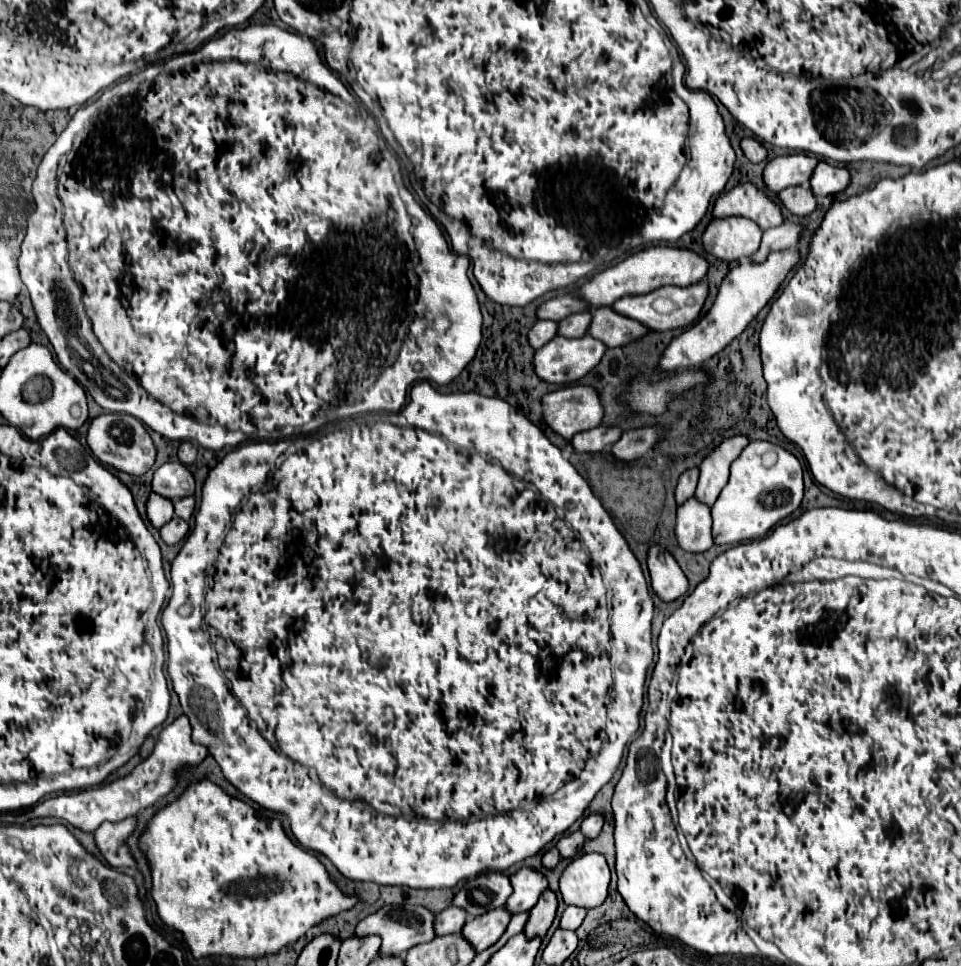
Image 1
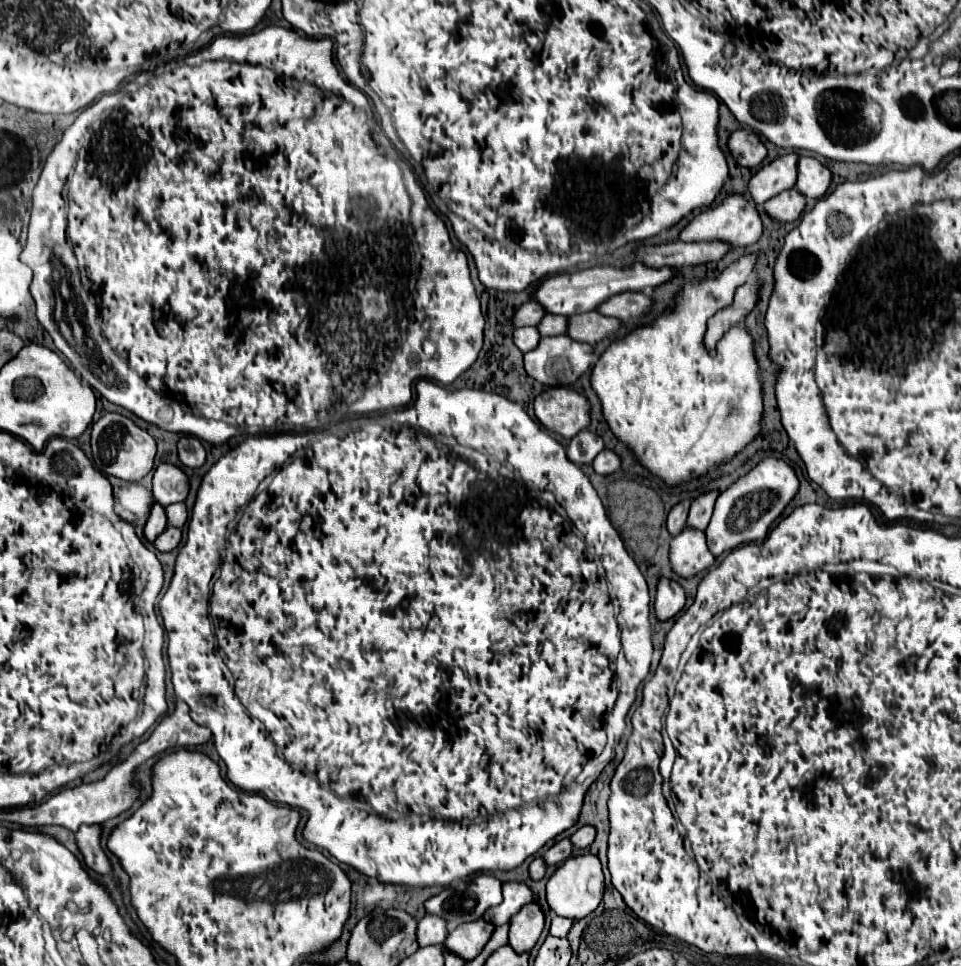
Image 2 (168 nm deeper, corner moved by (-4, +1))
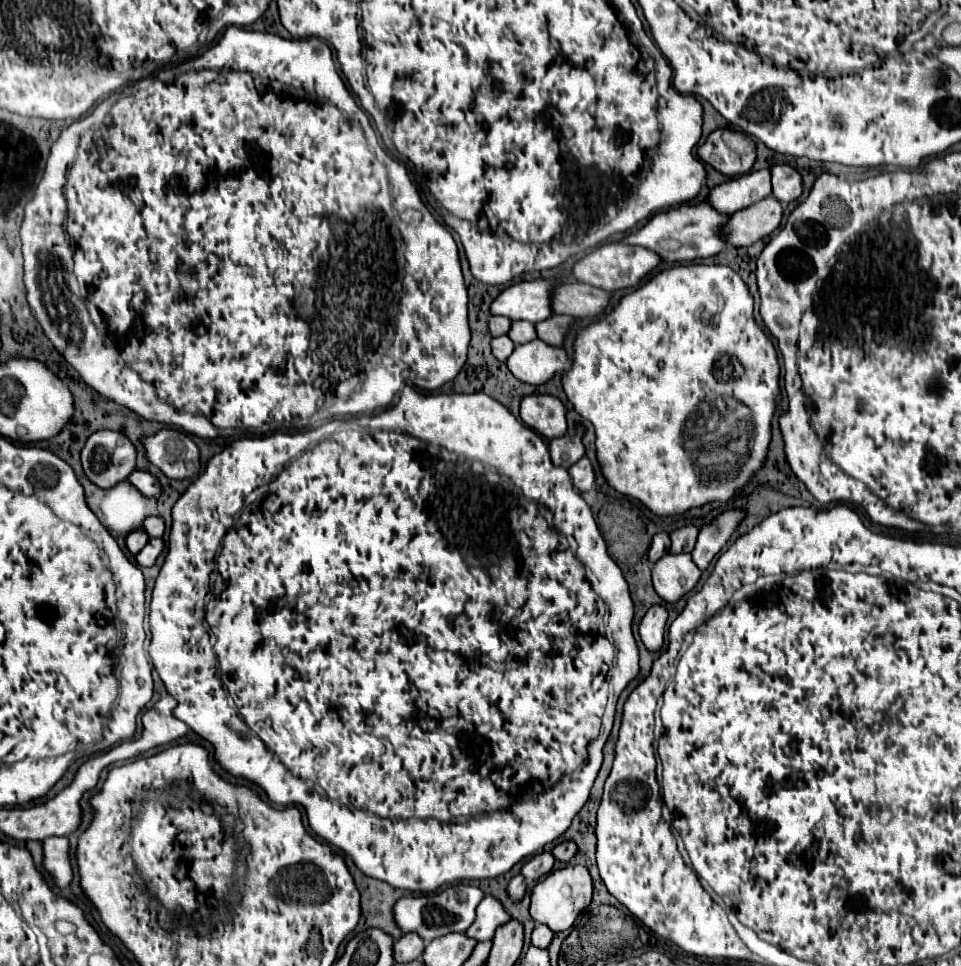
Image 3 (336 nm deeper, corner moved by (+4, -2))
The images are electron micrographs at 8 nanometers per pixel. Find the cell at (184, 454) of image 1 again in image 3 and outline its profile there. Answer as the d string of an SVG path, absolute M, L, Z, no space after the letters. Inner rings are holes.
M163 429L145 441L147 459L171 479L195 477L201 469L197 445L185 431ZM167 443L167 449L165 449Z

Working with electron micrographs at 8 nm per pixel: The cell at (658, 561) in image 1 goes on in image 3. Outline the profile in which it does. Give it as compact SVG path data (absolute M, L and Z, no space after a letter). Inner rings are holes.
M653 605L645 613L641 625L639 625L639 635L641 641L649 651L657 651L663 645L663 633L665 633L665 623L667 623L667 609L663 605Z

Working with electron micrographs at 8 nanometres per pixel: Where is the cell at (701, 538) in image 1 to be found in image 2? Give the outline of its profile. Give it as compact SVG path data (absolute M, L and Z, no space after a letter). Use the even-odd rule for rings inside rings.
M685 530L671 540L669 560L673 572L681 578L691 578L715 562L705 544L705 534Z

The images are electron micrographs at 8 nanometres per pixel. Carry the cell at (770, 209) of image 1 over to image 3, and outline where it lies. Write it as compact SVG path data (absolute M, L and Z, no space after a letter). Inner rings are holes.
M709 203L679 205L675 209L657 213L645 227L641 227L639 231L625 237L623 243L647 247L647 249L659 253L663 257L663 261L669 261L669 263L713 257L727 247L727 243L723 239L723 231L727 227L727 215L729 213L721 213L715 207L709 207Z

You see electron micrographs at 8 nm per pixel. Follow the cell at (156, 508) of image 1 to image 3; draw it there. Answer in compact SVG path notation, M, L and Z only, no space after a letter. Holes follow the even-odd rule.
M143 529L133 531L133 533L127 535L127 549L129 549L133 555L137 555L137 553L145 547L147 541L149 541L149 535L147 535Z

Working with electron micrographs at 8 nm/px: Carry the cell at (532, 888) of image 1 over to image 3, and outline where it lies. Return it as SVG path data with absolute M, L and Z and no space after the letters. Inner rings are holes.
M485 895L485 899L477 907L477 917L475 917L473 925L467 929L467 935L477 941L493 939L495 929L499 925L507 923L509 919L511 917L509 917L507 909L501 905L501 901L495 899L493 895Z

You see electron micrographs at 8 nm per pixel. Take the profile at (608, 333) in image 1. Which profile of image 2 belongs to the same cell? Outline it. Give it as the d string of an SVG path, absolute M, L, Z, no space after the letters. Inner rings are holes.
M595 310L567 318L567 336L585 344L595 344L603 340L607 334L615 332L617 328L619 328L619 320L601 316Z

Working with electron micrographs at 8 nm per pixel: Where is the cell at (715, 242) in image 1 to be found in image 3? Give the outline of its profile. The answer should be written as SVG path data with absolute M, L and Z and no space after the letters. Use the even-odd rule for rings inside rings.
M607 243L597 247L593 253L583 257L575 267L573 267L573 277L587 285L605 289L605 291L617 291L617 289L629 289L635 287L643 277L647 277L657 265L661 265L659 255L655 251L649 251L645 247L637 245L625 245L625 243Z

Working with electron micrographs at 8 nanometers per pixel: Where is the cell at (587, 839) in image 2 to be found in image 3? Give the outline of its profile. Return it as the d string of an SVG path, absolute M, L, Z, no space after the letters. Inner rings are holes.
M563 841L563 843L555 845L555 849L553 849L555 859L561 863L569 863L575 853L577 853L577 845L573 841Z

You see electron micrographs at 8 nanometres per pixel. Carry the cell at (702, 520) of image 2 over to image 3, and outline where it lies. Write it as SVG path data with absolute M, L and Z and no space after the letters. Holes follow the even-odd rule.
M685 525L681 529L675 529L671 533L671 549L669 549L669 553L693 551L695 541L697 541L697 533L699 533L697 525Z

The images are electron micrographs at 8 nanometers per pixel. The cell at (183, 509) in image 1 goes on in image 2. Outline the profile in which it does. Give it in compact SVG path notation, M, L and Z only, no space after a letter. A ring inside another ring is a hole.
M183 502L165 506L165 514L167 514L167 524L169 526L183 528L183 524L187 522L187 510L185 510L185 504Z

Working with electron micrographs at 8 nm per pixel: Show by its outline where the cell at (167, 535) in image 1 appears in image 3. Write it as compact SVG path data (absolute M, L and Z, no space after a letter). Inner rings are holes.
M155 537L155 539L149 539L149 543L137 553L137 563L141 565L141 567L151 567L155 561L157 561L157 557L161 555L161 551L163 551L163 547L165 547L165 543L163 543L163 539L161 537Z

